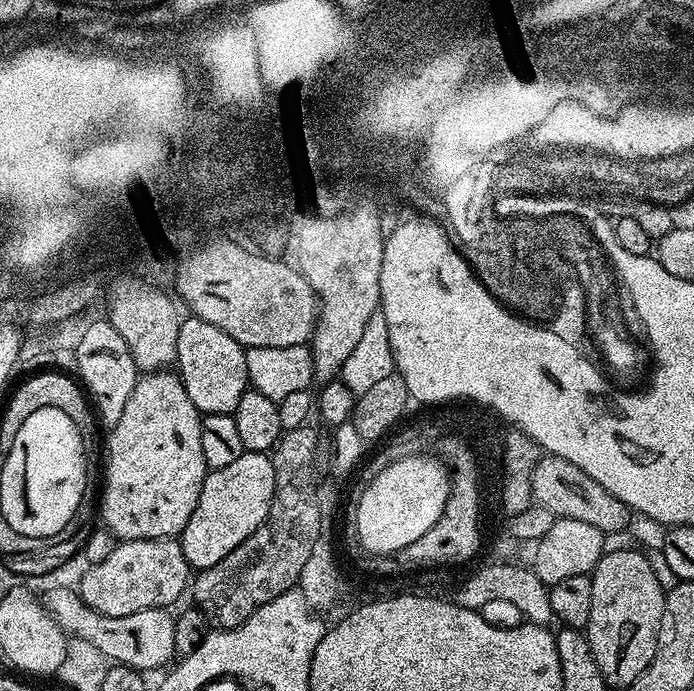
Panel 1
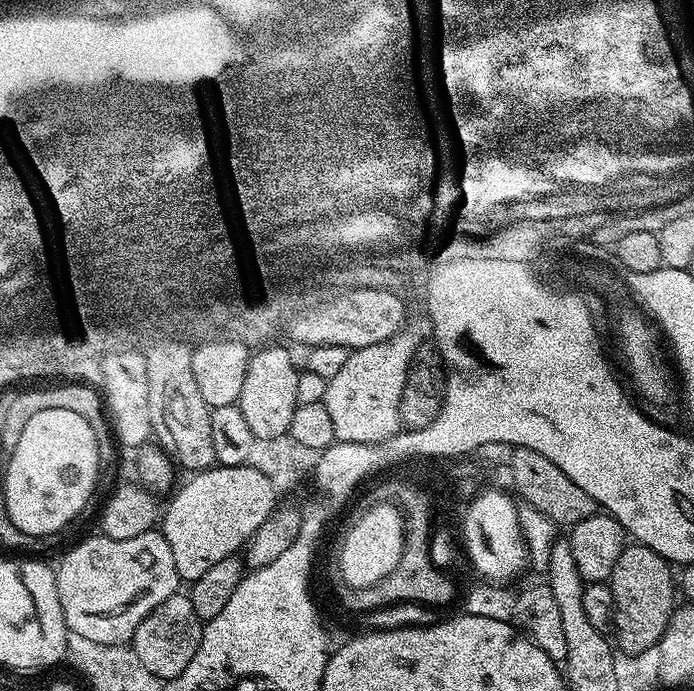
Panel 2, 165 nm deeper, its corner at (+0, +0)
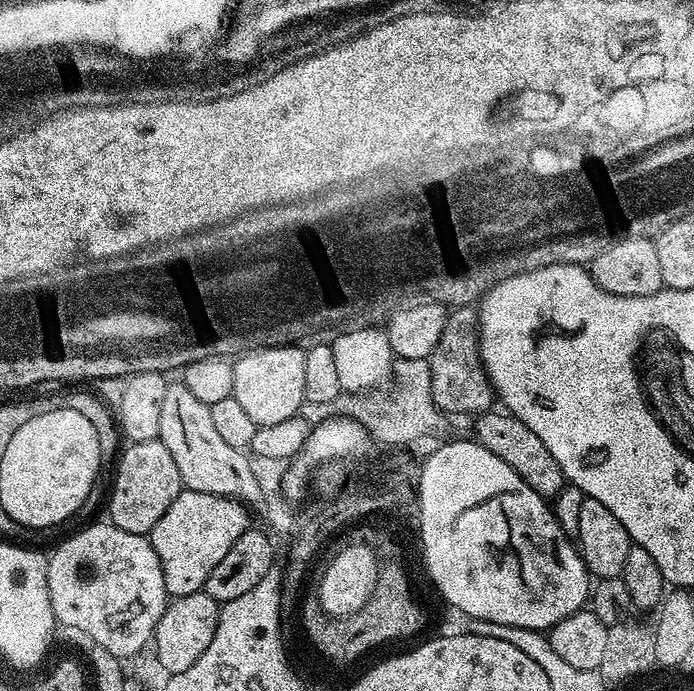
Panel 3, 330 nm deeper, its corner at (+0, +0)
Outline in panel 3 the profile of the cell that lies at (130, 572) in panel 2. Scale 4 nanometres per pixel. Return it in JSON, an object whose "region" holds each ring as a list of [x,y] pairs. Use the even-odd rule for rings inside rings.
{"region":[[[111,522],[92,524],[81,532],[64,540],[48,556],[48,589],[50,606],[56,610],[70,626],[82,630],[84,635],[95,637],[99,645],[110,654],[125,658],[139,657],[153,643],[156,627],[162,614],[168,608],[170,597],[166,582],[162,578],[162,566],[148,536],[130,534]]]}

